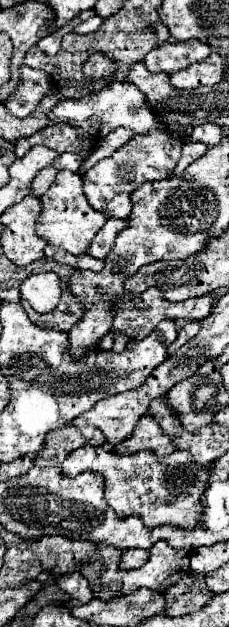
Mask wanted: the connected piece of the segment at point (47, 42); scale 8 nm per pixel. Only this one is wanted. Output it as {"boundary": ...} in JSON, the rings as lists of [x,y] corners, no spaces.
{"boundary":[[[74,18],[70,24],[66,24],[66,26],[58,28],[58,30],[56,30],[56,32],[52,32],[50,36],[42,38],[42,40],[38,42],[38,48],[40,48],[44,54],[56,54],[56,52],[60,50],[62,36],[64,36],[64,34],[68,34],[68,32],[72,32],[78,24],[80,24],[80,18]]]}

